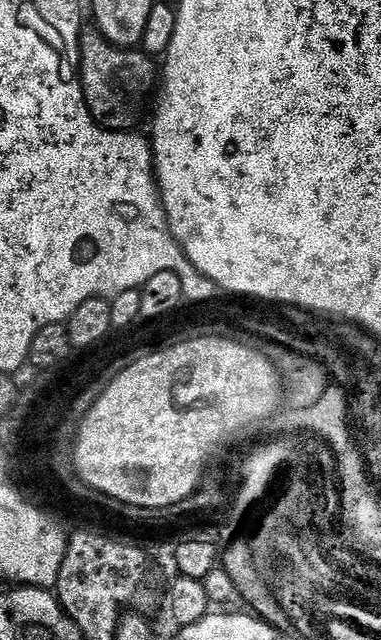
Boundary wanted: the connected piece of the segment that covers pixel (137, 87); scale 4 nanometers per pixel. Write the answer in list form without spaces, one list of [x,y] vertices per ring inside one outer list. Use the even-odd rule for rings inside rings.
[[[97,31],[83,32],[78,38],[78,76],[82,78],[82,94],[86,100],[88,111],[94,116],[97,125],[103,125],[105,129],[115,131],[130,131],[135,128],[134,124],[142,117],[146,109],[146,100],[150,92],[156,89],[156,65],[149,61],[144,54],[138,53],[137,48],[121,49],[112,44],[105,35]]]

